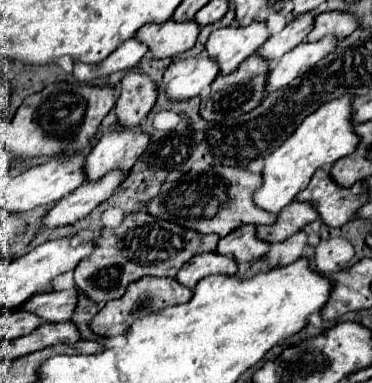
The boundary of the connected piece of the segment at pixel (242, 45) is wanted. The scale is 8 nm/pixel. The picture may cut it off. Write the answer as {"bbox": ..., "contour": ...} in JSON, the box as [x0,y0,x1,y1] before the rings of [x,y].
{"bbox":[206,23,270,75],"contour":[[[252,23],[246,27],[230,25],[216,29],[208,43],[206,53],[220,63],[220,75],[232,73],[246,57],[254,55],[264,41],[270,37],[270,29],[266,23]]]}

